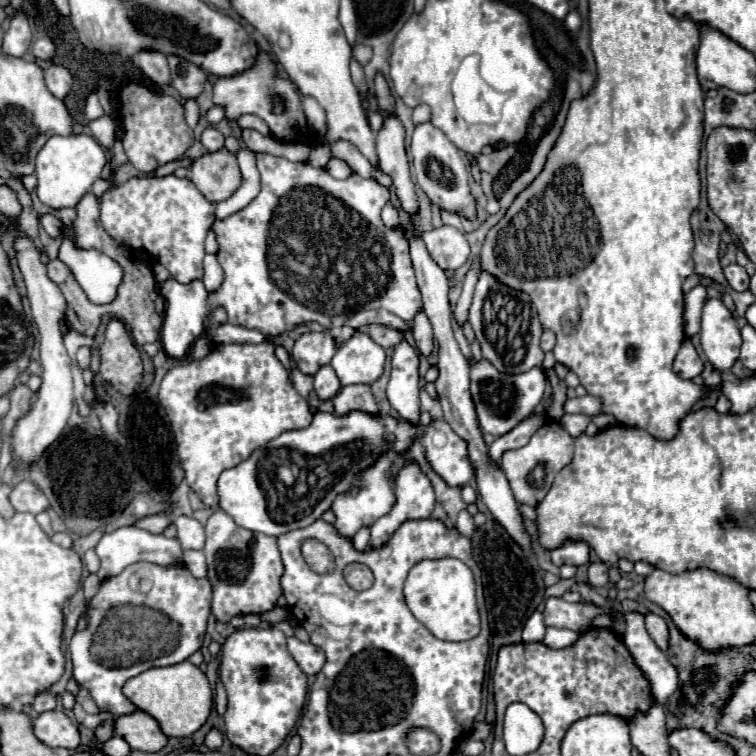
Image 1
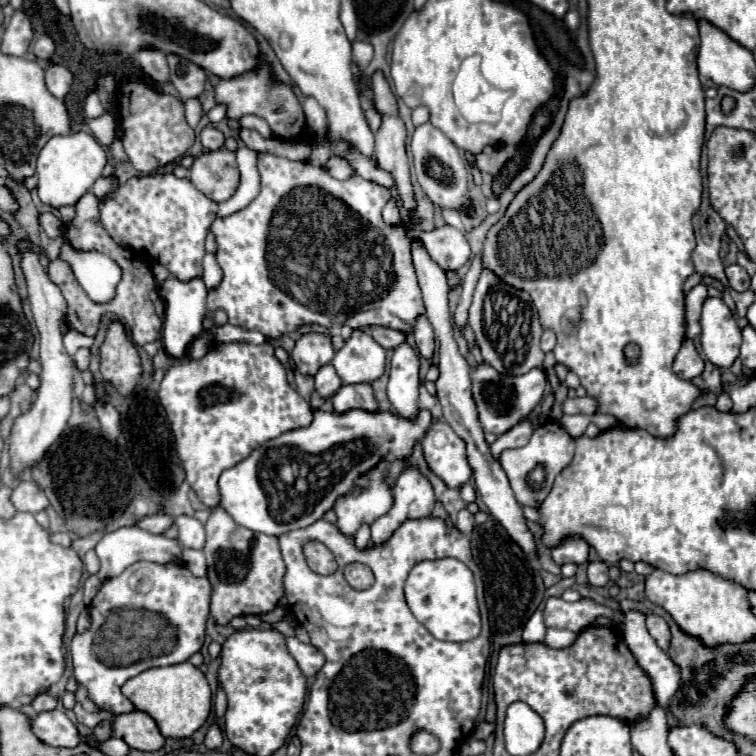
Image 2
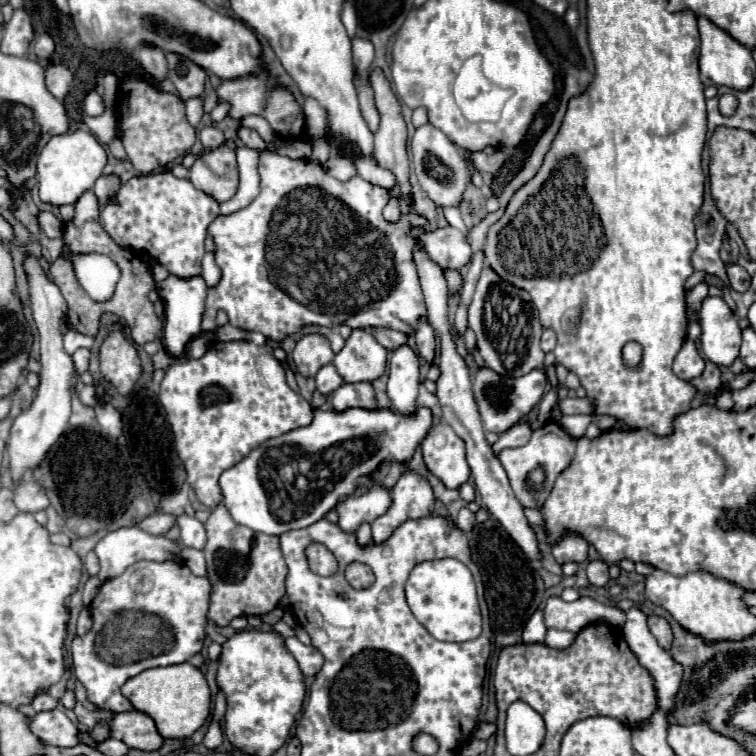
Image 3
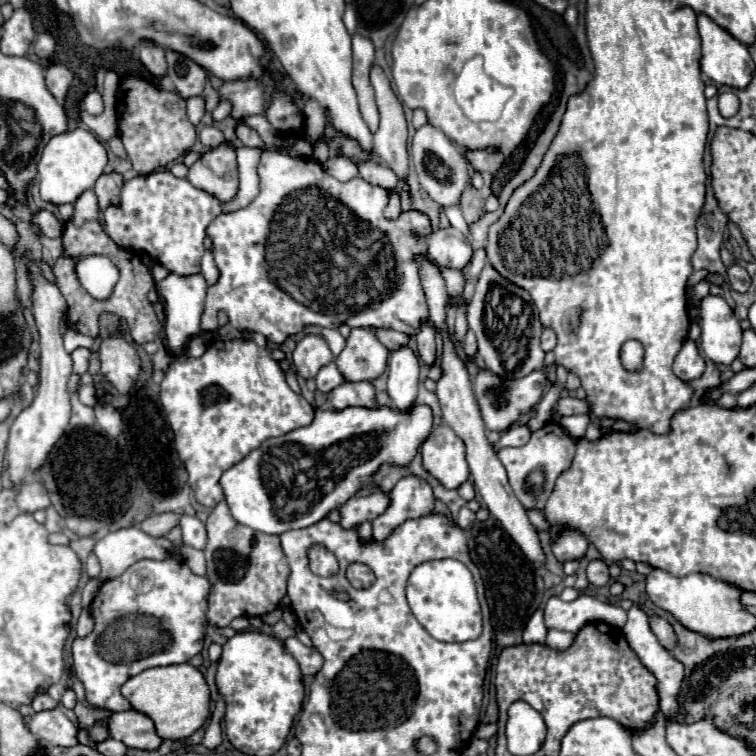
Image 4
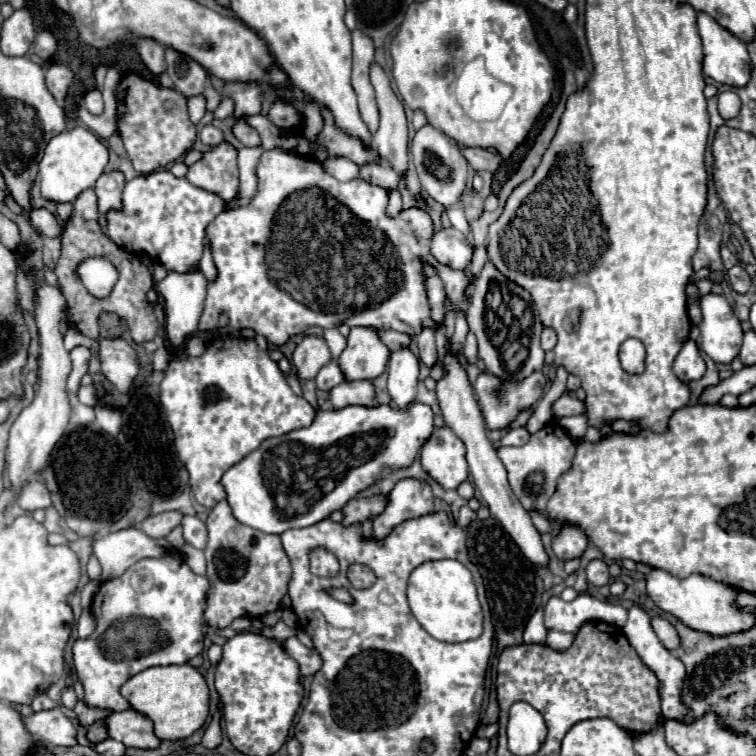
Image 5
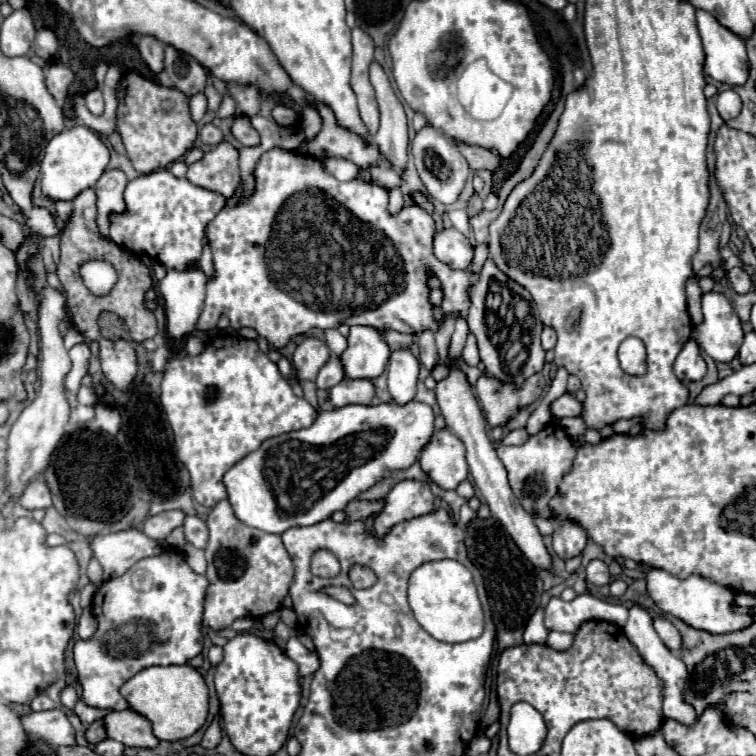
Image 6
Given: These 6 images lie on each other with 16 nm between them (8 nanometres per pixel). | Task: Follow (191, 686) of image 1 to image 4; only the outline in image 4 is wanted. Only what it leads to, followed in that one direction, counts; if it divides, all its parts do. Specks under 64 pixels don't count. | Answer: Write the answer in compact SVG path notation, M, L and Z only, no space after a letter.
M186 664L178 666L156 666L132 676L122 686L122 696L132 704L134 710L152 718L156 734L162 740L182 740L192 736L208 718L210 712L210 690L198 668Z

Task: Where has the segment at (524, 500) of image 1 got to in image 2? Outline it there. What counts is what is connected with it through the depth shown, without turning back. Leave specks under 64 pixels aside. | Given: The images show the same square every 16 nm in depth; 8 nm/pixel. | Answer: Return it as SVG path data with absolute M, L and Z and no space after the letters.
M548 420L544 426L540 426L532 434L526 446L504 450L500 454L500 464L506 470L506 476L516 494L516 500L522 506L540 508L540 504L546 500L546 496L552 490L554 478L572 462L572 458L574 458L574 438L560 424L554 424L554 420Z

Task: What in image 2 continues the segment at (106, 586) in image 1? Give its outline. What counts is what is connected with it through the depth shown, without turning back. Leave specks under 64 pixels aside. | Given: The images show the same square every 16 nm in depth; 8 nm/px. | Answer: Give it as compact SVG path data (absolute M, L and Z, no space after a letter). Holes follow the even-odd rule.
M136 562L136 564L128 566L120 576L116 576L116 578L108 578L108 580L100 586L100 590L98 590L98 594L94 596L94 600L90 602L90 610L88 610L88 612L90 612L90 620L92 620L90 630L84 632L84 634L76 634L74 640L72 640L72 644L70 644L70 652L72 652L72 660L74 660L74 676L76 676L76 680L88 690L88 698L90 698L100 710L108 710L108 712L112 712L112 714L132 712L132 710L134 710L132 702L130 702L126 696L122 696L122 692L120 692L122 684L124 684L128 678L132 678L132 676L136 676L136 674L140 674L140 672L144 672L144 670L148 670L148 668L180 664L180 662L186 662L192 654L200 652L202 642L204 642L206 620L208 620L208 606L210 606L210 582L208 582L206 578L196 578L196 576L192 576L192 572L190 572L182 562L168 562L168 564ZM150 594L152 594L152 596L150 596ZM162 614L176 614L176 624L172 624L172 622L170 622L168 618L164 618ZM164 648L172 648L172 650L166 652L166 654L162 654L162 656L156 656L156 652L164 652ZM144 656L156 656L156 658L146 658L146 660L144 660Z

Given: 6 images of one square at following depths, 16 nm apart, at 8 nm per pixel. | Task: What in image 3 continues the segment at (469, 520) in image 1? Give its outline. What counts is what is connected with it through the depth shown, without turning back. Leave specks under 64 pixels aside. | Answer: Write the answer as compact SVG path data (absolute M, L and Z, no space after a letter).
M462 508L460 514L458 514L458 520L456 520L456 526L464 532L470 532L472 524L474 524L474 514L468 508Z

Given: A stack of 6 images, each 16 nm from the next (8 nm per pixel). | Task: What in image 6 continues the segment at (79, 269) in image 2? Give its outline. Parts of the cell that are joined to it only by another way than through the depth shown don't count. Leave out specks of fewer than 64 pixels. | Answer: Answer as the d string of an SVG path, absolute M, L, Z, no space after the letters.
M92 260L80 268L84 284L98 296L104 296L112 290L116 284L116 272L108 262L102 260Z

